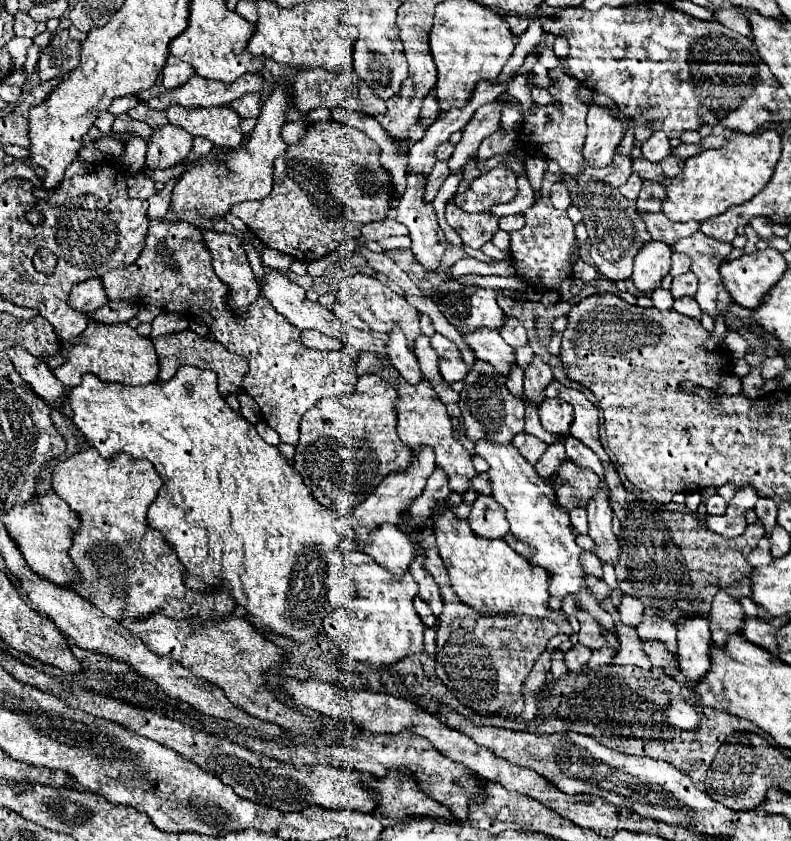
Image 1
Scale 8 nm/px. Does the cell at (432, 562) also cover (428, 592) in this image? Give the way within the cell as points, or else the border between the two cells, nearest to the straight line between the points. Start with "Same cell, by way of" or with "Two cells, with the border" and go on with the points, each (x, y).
Two cells, with the border (423, 546), (424, 568), (436, 581), (445, 603)

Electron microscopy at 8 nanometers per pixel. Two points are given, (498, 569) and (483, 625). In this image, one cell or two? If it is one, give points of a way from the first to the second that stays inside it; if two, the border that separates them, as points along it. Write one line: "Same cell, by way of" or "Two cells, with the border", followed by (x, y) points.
Two cells, with the border (459, 601), (466, 603), (466, 606), (471, 606), (476, 612), (480, 613), (480, 616), (503, 616), (509, 614), (544, 619), (548, 617), (551, 609)

